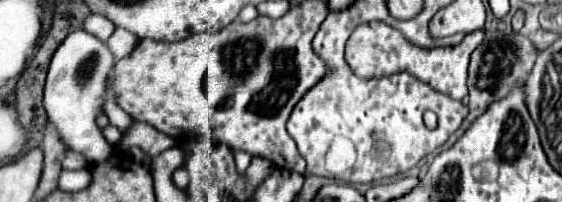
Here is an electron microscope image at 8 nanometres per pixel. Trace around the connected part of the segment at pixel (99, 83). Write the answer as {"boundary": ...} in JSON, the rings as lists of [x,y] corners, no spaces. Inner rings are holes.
{"boundary":[[[84,29],[68,33],[62,45],[56,49],[46,87],[44,87],[44,107],[48,119],[56,125],[62,141],[68,149],[82,153],[88,163],[100,163],[110,157],[112,145],[104,139],[100,127],[96,125],[96,115],[102,111],[102,95],[106,93],[106,77],[114,67],[114,55],[108,45],[92,37]]]}

